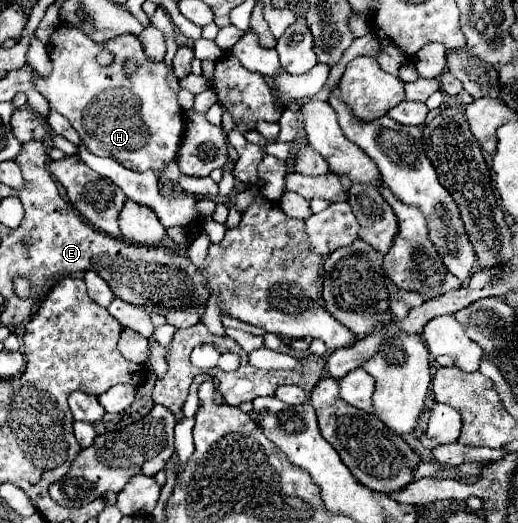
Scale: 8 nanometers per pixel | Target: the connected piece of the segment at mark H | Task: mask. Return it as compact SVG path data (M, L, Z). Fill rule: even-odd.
M61 24L51 34L51 62L53 72L49 78L35 74L35 88L49 100L53 110L71 122L81 136L81 144L95 156L119 160L129 170L153 170L159 176L159 184L169 184L165 170L177 160L183 138L183 110L177 104L177 92L167 82L169 68L165 60L149 60L137 36L127 34L105 44L95 44L77 28ZM103 50L115 56L111 66L97 62L97 54ZM127 58L139 64L137 74L131 78L123 72Z

